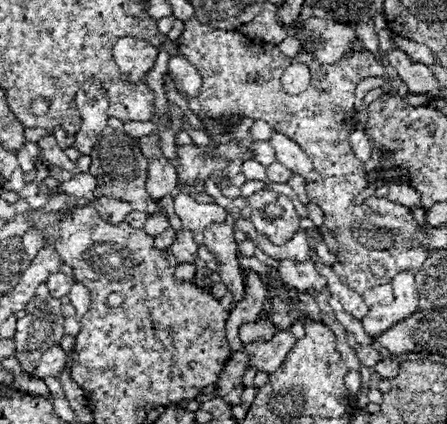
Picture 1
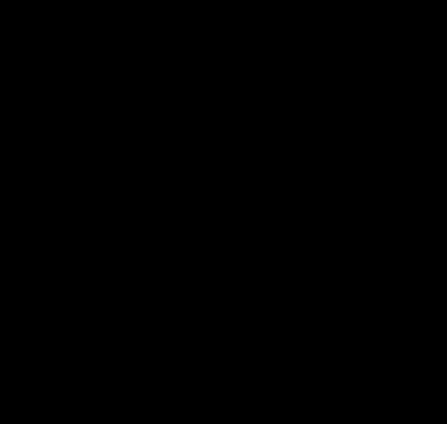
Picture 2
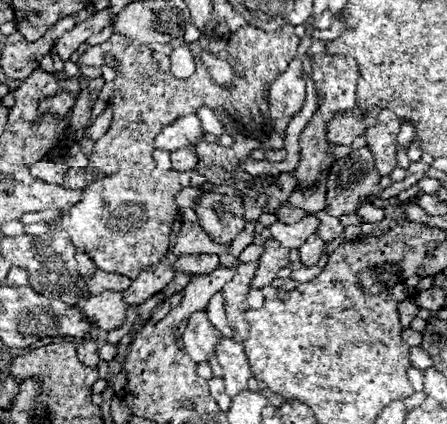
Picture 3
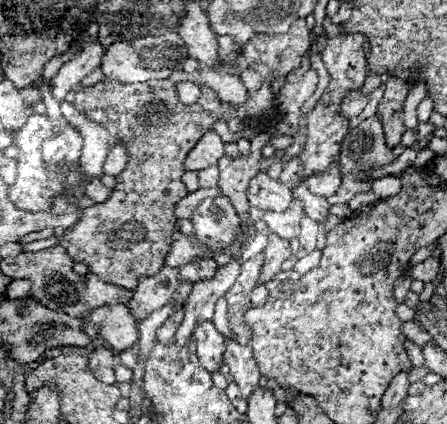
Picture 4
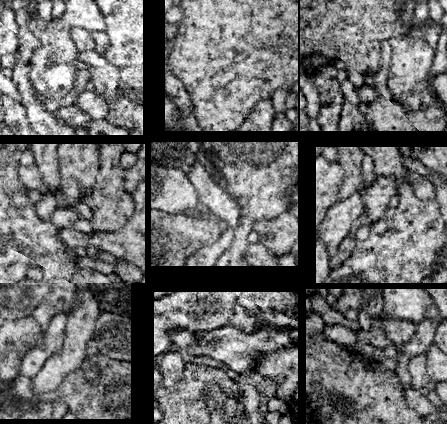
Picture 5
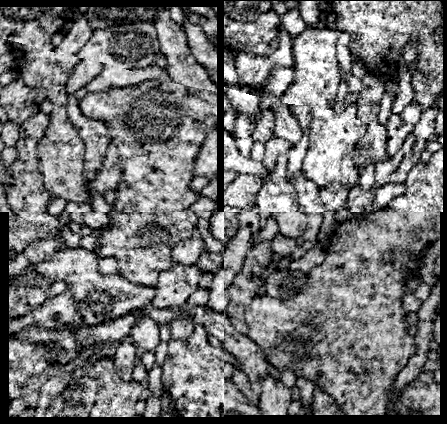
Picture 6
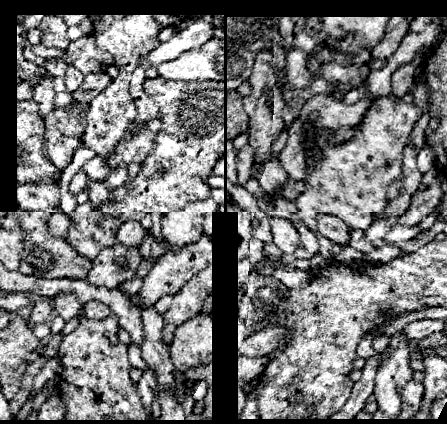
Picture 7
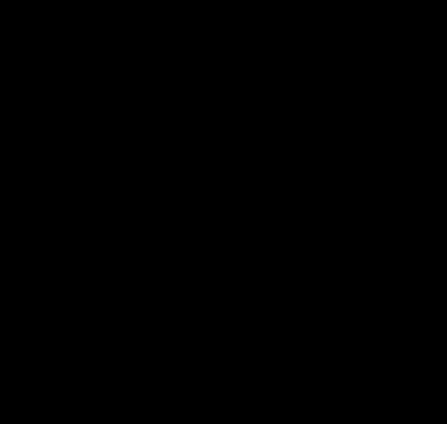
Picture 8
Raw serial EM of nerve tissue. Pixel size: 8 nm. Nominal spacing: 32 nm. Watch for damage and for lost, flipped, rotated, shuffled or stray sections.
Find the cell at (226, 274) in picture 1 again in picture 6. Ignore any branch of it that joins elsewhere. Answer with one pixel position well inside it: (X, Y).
(281, 247)

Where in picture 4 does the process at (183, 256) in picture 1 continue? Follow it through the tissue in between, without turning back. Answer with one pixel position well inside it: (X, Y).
(309, 230)

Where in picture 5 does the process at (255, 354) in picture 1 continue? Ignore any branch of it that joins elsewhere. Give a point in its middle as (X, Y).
(376, 197)

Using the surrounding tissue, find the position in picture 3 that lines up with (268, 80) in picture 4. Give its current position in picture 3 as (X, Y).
(256, 77)

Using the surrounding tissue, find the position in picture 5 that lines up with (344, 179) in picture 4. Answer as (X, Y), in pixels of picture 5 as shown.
(378, 324)

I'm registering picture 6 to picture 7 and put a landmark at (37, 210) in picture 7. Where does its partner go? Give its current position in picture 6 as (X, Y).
(49, 257)

